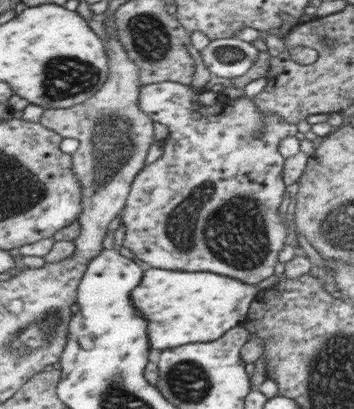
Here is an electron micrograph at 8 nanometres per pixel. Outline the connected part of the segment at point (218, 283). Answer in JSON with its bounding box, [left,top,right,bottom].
[134,267,258,349]

